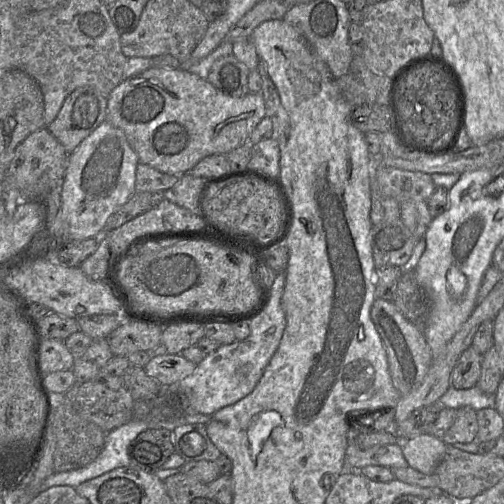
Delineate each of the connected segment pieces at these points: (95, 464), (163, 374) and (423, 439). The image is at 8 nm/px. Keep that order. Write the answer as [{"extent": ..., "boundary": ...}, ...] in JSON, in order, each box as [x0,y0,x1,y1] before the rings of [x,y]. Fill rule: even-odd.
[{"extent":[40,418,187,493],"boundary":[[[134,418],[130,422],[106,433],[104,448],[102,452],[99,454],[99,456],[93,462],[91,462],[85,467],[76,470],[58,472],[48,476],[40,485],[40,492],[42,493],[43,491],[51,487],[57,487],[57,486],[71,486],[73,488],[76,488],[80,484],[93,478],[99,477],[116,468],[129,467],[131,466],[131,460],[129,456],[129,446],[140,433],[153,428],[164,428],[173,431],[176,427],[186,424],[187,424],[186,418],[172,419],[172,420],[149,420],[149,421],[145,421],[141,418],[140,419]]]},{"extent":[144,354,197,388],"boundary":[[[165,354],[153,357],[144,367],[148,376],[168,388],[176,386],[181,380],[192,375],[197,365],[181,354]]]},{"extent":[402,434,446,474],"boundary":[[[423,434],[403,441],[402,451],[409,467],[432,474],[444,458],[446,444],[442,438]]]}]

